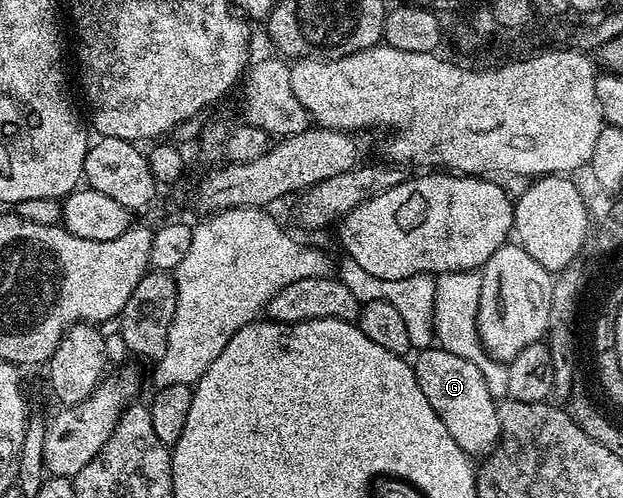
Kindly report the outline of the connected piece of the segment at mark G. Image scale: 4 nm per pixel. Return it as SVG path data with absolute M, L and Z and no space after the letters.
M431 346L421 349L413 359L413 370L415 379L418 380L418 386L426 395L431 408L437 412L438 418L442 420L442 424L446 425L446 430L450 436L454 437L455 442L460 448L466 451L469 456L486 456L495 449L500 440L502 424L499 416L499 405L492 394L493 389L489 386L488 381L482 376L481 370L476 364L471 364L462 356L457 356L452 352L446 352L439 346Z

